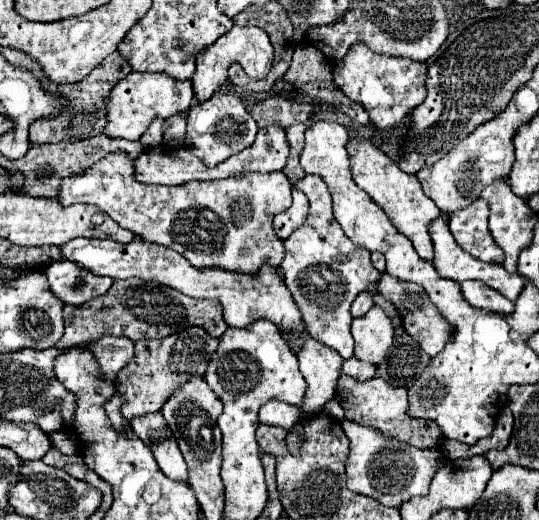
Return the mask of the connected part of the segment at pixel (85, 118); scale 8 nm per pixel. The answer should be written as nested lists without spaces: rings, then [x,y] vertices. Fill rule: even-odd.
[[[120,52],[110,54],[104,64],[98,64],[86,78],[74,84],[54,84],[54,90],[46,88],[48,92],[62,92],[70,104],[64,108],[64,112],[58,118],[50,120],[36,120],[30,128],[30,144],[44,144],[44,142],[76,142],[82,138],[90,138],[94,134],[102,132],[104,126],[104,100],[108,98],[108,92],[112,90],[112,84],[116,80],[122,80],[132,72],[130,64],[120,56]]]

